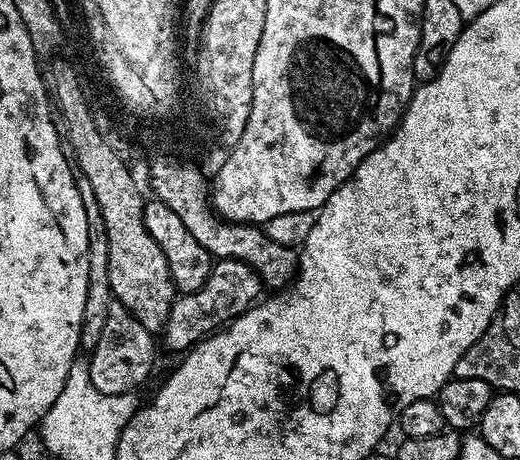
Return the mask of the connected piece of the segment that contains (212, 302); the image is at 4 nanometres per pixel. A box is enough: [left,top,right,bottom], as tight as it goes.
[161,259,261,351]

